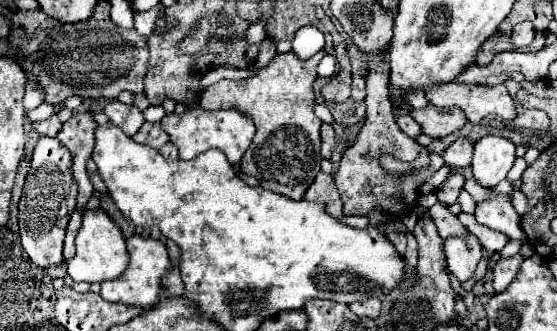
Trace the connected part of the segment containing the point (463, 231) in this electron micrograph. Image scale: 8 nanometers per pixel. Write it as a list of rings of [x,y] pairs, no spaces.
[[[435,203],[435,205],[429,209],[429,215],[433,217],[433,221],[435,221],[437,229],[439,229],[439,235],[441,235],[443,239],[453,237],[453,235],[457,235],[457,237],[463,239],[463,237],[469,235],[469,229],[463,227],[461,221],[459,221],[443,203]]]

